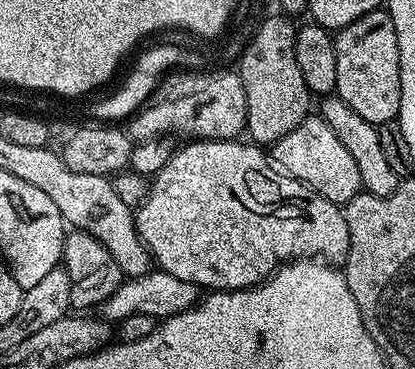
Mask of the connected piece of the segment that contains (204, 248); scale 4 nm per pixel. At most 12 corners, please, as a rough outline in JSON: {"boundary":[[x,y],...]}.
{"boundary":[[254,143],[172,151],[135,212],[203,290],[346,261],[344,209]]}

